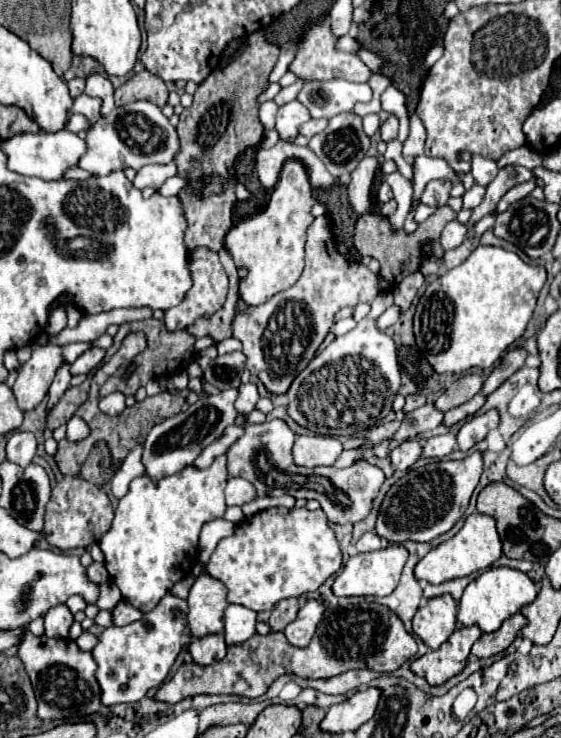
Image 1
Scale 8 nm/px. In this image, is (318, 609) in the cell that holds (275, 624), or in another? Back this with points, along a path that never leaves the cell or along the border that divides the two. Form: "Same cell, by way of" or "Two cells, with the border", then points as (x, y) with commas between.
Two cells, with the border (283, 632), (286, 629), (286, 626), (288, 626), (288, 624), (291, 624), (296, 619), (301, 604)

